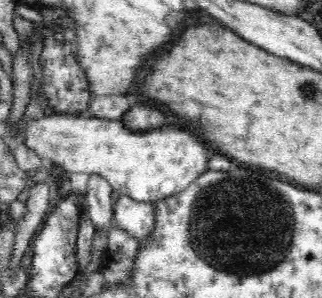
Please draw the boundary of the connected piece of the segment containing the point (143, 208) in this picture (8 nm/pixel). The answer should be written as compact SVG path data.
M121 195L119 201L122 202L122 207L116 211L117 226L129 232L130 236L135 236L137 240L148 239L155 228L152 202L138 202L126 195Z

